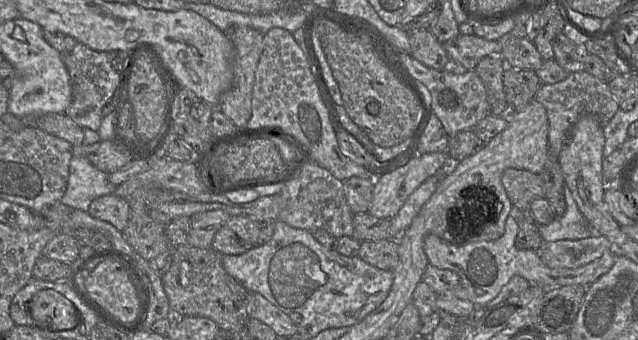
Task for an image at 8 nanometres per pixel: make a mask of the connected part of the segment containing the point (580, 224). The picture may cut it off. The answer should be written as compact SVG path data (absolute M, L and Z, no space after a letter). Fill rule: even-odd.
M564 184L566 211L556 217L548 225L538 225L538 230L544 242L559 240L578 240L592 236L600 236L587 222L580 212L571 190Z

